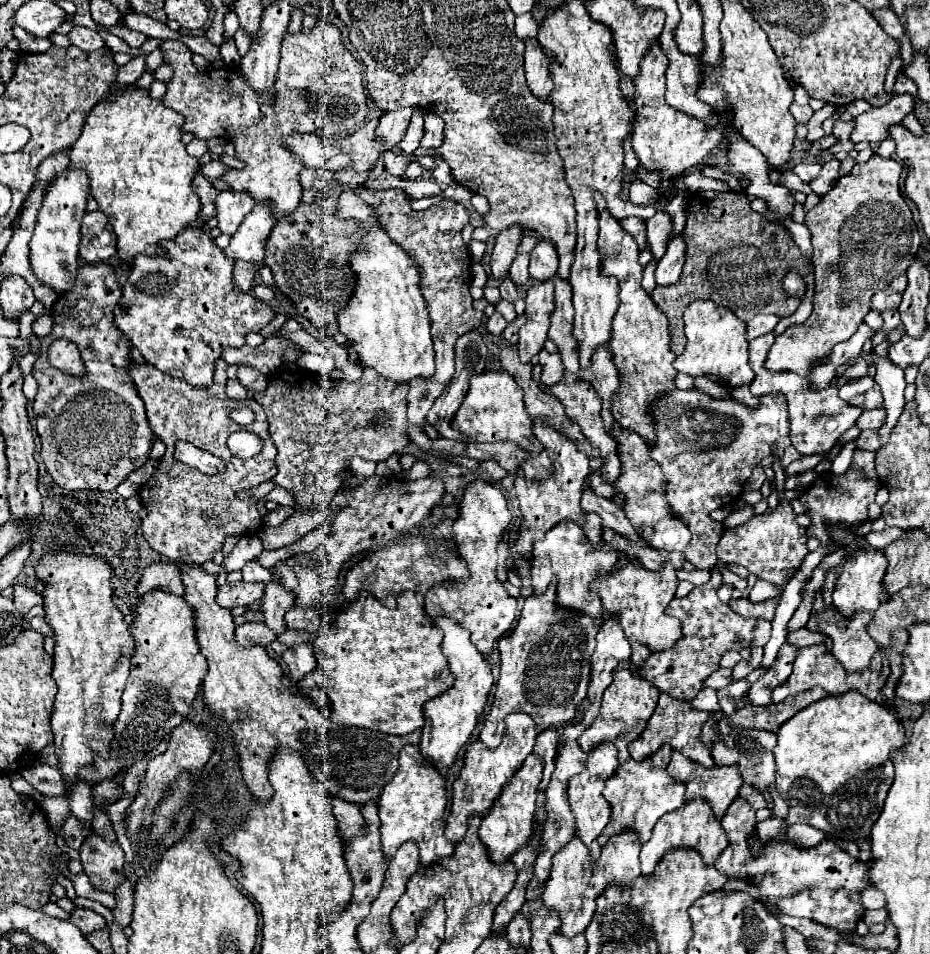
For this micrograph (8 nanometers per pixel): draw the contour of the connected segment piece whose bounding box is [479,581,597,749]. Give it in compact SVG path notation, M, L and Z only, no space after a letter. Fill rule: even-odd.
M551 581L547 591L541 597L529 595L525 599L521 619L515 625L515 629L499 639L499 653L501 653L501 677L495 691L495 701L491 705L491 713L485 717L483 729L479 739L485 743L485 747L495 749L501 743L501 727L505 725L505 717L509 713L527 713L537 725L537 731L543 731L547 727L555 727L561 723L567 723L575 717L575 707L581 703L581 699L587 693L589 685L589 669L591 669L591 655L595 649L595 621L585 617L583 613L565 611L555 605L555 587L557 581Z

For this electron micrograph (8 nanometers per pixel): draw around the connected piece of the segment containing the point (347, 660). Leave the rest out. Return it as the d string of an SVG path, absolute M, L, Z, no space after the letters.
M363 591L349 609L335 613L335 629L319 629L319 635L313 641L317 667L313 669L311 679L329 695L335 723L389 735L407 735L423 729L423 705L453 685L447 657L441 651L441 639L443 631L425 615L423 603L415 593L407 591L399 597L395 609L387 609L377 597Z

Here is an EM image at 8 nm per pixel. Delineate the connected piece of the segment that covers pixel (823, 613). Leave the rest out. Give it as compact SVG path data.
M817 591L817 597L815 597L815 603L813 603L813 611L811 611L811 617L809 617L809 623L807 627L811 631L821 631L825 635L831 637L833 641L833 647L831 647L831 653L833 657L843 665L843 669L847 669L847 673L863 673L869 669L869 663L873 659L873 655L881 649L879 643L875 643L869 633L867 633L867 625L871 623L871 613L855 613L855 617L851 621L845 623L843 617L839 617L839 613L831 609L827 609L821 601L821 593Z

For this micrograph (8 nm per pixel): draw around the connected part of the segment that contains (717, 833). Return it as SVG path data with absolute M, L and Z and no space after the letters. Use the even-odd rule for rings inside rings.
M701 799L689 801L683 807L675 809L675 813L667 813L667 815L663 815L657 821L651 839L641 847L641 873L643 875L651 875L651 871L657 867L659 859L667 851L679 849L679 847L697 849L701 859L703 859L703 863L707 863L707 865L715 865L719 853L727 847L727 835L725 835L721 823L713 817L711 807L709 807L707 801L701 801Z

